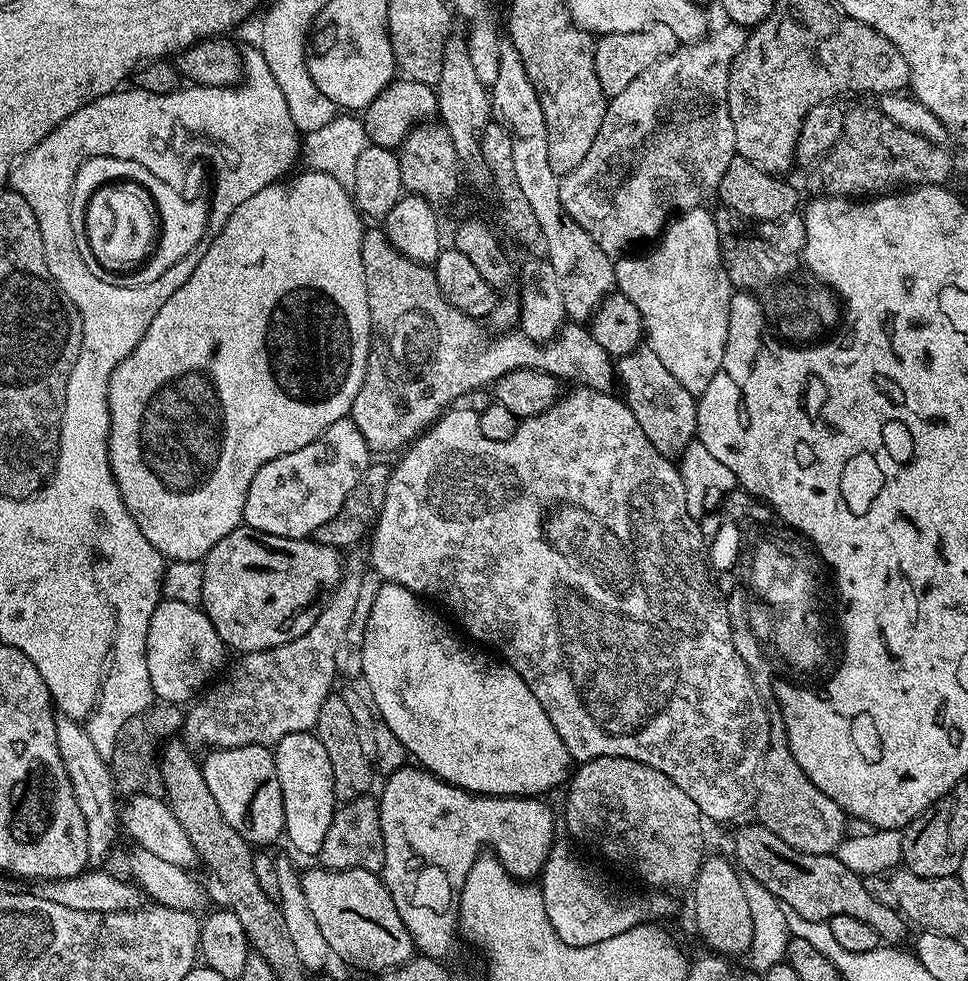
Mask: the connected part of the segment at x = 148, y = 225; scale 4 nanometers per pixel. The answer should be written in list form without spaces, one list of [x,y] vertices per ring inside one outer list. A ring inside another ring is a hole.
[[[114,176],[110,180],[106,180],[104,184],[98,184],[96,190],[92,192],[92,200],[86,202],[88,206],[88,212],[86,212],[86,220],[88,220],[88,236],[90,236],[90,242],[94,246],[94,252],[98,254],[104,270],[108,270],[108,284],[110,284],[110,278],[112,274],[116,272],[116,278],[118,280],[138,280],[138,286],[140,286],[140,278],[144,274],[144,270],[150,266],[150,262],[156,258],[156,252],[154,248],[150,248],[152,240],[154,240],[154,218],[156,218],[156,212],[154,212],[154,206],[150,204],[150,198],[146,196],[146,190],[148,186],[136,178],[130,178],[130,176]],[[138,247],[136,253],[129,258],[128,264],[123,264],[124,256],[131,254],[135,248]]]

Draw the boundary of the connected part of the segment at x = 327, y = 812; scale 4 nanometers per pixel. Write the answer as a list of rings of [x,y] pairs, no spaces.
[[[312,732],[286,734],[274,746],[278,780],[282,782],[282,806],[284,807],[284,830],[289,840],[304,856],[319,857],[322,838],[330,830],[330,822],[336,813],[338,801],[334,794],[334,773],[330,770],[330,758],[326,755],[326,746]]]

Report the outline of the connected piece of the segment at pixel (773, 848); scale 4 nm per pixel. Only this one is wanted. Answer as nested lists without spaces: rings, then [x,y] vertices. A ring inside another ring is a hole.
[[[758,822],[751,823],[741,823],[739,825],[741,828],[737,830],[736,837],[732,840],[732,848],[736,851],[735,863],[749,877],[766,886],[784,908],[798,910],[802,918],[825,922],[838,914],[850,914],[866,922],[866,926],[874,926],[881,941],[903,938],[905,921],[901,913],[895,907],[882,905],[871,895],[866,894],[863,877],[854,874],[850,866],[842,866],[837,856],[806,854],[802,850],[794,850],[794,846],[786,846],[786,842],[778,838],[778,834],[766,830],[766,826]]]

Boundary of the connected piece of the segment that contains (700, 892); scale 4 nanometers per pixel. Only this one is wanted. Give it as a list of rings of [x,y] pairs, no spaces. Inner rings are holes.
[[[705,855],[696,880],[692,883],[692,916],[696,919],[696,932],[704,939],[705,949],[725,958],[747,953],[754,938],[754,923],[750,916],[749,903],[743,890],[744,876],[737,865],[724,856]]]

